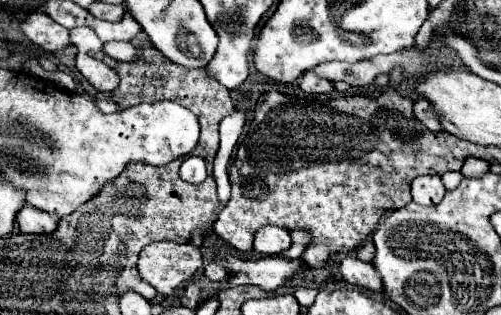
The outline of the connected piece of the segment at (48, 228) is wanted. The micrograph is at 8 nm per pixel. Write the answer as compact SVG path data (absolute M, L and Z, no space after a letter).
M25 205L19 211L17 223L19 223L19 229L23 233L45 233L45 235L49 235L49 233L53 233L57 229L59 217L57 215L51 215L47 211L35 209L31 205Z

